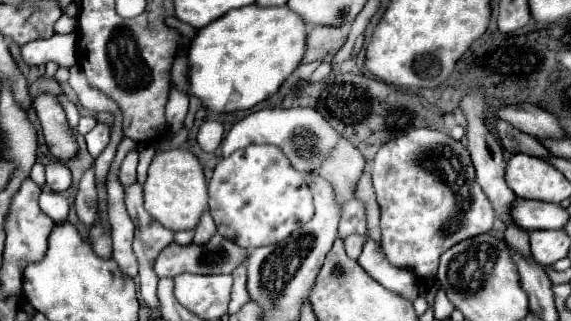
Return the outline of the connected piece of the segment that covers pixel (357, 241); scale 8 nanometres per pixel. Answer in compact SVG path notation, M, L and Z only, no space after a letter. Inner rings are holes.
M350 235L350 237L342 239L342 241L344 241L344 249L346 249L348 257L358 259L358 255L362 253L362 247L364 247L364 243L366 243L368 239L370 239L368 235Z

